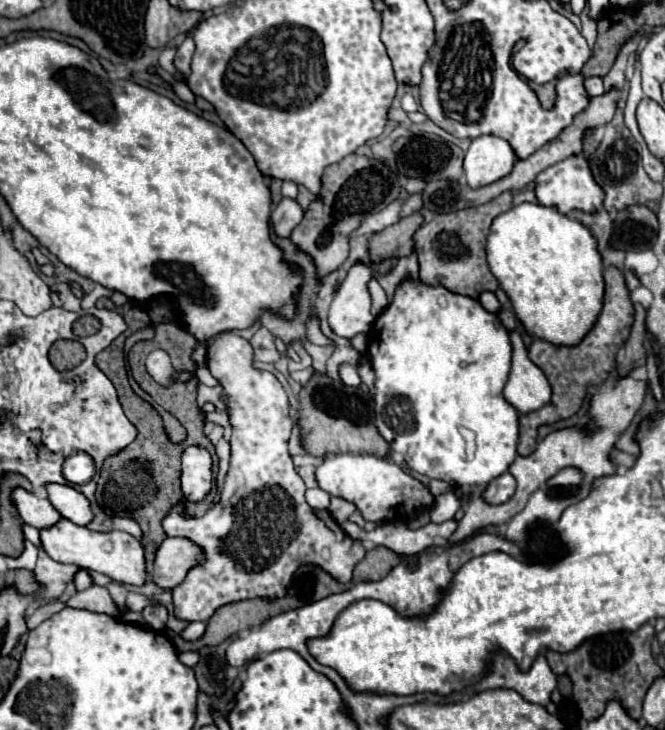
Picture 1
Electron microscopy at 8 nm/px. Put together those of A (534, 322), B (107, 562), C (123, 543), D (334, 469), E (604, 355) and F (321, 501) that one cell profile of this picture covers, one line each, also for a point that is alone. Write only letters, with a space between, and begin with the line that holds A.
A
B C
D
E
F

